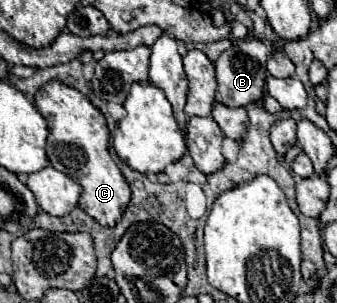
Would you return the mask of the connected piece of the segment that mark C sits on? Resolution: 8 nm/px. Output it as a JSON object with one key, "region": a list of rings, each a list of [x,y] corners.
{"region":[[[61,82],[45,84],[43,94],[47,100],[43,116],[49,124],[47,156],[51,166],[81,184],[83,194],[79,208],[85,214],[95,218],[101,226],[115,226],[131,200],[131,188],[109,154],[109,128],[103,112],[97,110],[85,94]]]}

